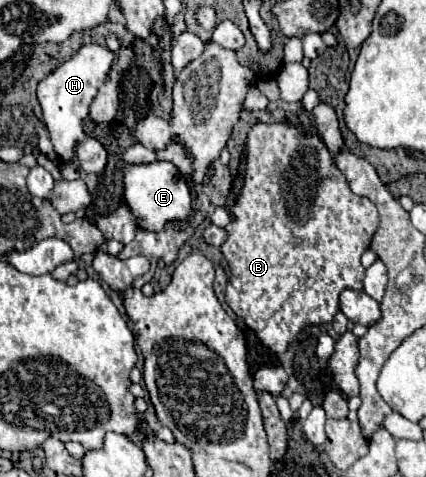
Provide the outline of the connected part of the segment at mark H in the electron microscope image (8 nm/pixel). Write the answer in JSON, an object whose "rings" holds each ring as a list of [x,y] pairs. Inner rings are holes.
{"rings":[[[83,44],[69,60],[61,62],[49,76],[39,82],[37,98],[43,108],[43,120],[47,124],[55,152],[63,162],[73,158],[73,150],[87,134],[83,132],[83,122],[89,116],[89,104],[95,98],[99,86],[105,82],[109,68],[115,60],[115,52],[101,44]]]}

